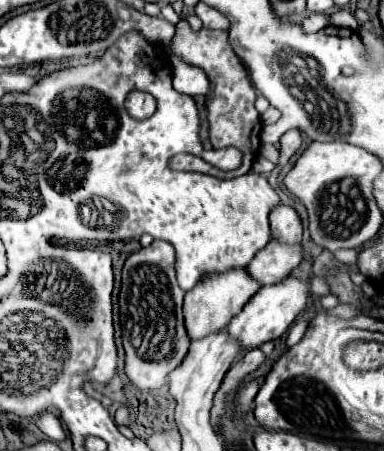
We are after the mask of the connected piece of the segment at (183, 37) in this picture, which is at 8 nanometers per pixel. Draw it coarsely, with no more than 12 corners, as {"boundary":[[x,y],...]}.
{"boundary":[[178,21],[172,53],[204,69],[208,139],[238,147],[260,147],[256,89],[228,31]]}

